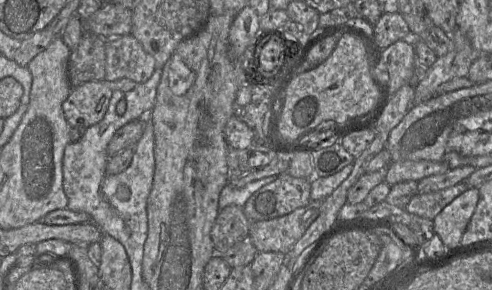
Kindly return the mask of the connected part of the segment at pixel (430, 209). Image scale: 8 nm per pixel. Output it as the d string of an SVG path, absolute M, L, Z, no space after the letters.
M460 182L442 190L416 194L405 209L409 213L433 220L445 206L470 188L475 187L469 186L466 182Z

